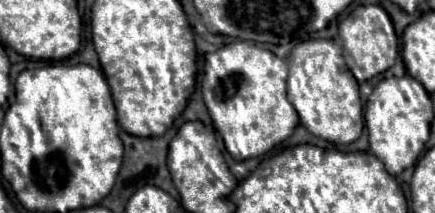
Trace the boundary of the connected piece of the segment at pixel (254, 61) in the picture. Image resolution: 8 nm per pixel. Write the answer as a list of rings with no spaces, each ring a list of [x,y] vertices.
[[[244,41],[224,45],[206,55],[202,81],[204,105],[216,131],[224,139],[226,151],[236,161],[264,155],[294,133],[298,113],[286,97],[284,75],[286,67],[274,53]]]

